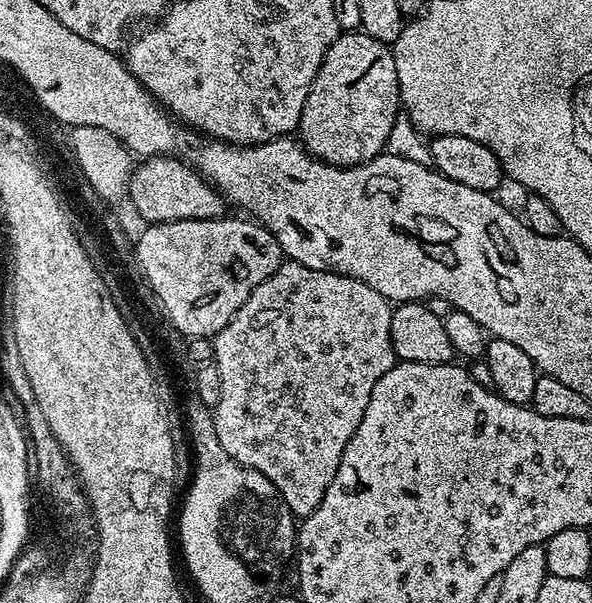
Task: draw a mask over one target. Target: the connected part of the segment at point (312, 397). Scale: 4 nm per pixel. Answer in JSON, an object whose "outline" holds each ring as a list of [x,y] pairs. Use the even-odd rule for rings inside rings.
{"outline":[[[284,261],[273,275],[266,277],[266,281],[262,281],[262,285],[254,289],[254,293],[250,293],[250,297],[246,297],[242,309],[238,309],[238,313],[234,313],[230,322],[214,337],[212,354],[220,378],[220,396],[214,405],[212,420],[218,441],[222,441],[222,449],[226,449],[226,453],[230,453],[230,457],[234,457],[236,463],[241,463],[244,467],[254,469],[267,477],[276,486],[282,501],[286,501],[293,516],[303,517],[318,509],[322,497],[326,497],[326,489],[330,489],[330,481],[334,481],[334,473],[338,473],[342,449],[346,449],[350,437],[354,437],[354,429],[362,425],[362,413],[366,413],[366,405],[370,402],[370,393],[374,393],[374,385],[378,385],[378,377],[390,373],[390,369],[398,362],[394,345],[390,341],[393,310],[393,304],[389,303],[386,297],[382,297],[382,293],[370,289],[370,285],[354,277],[346,277],[333,271],[310,269],[301,263]]]}

